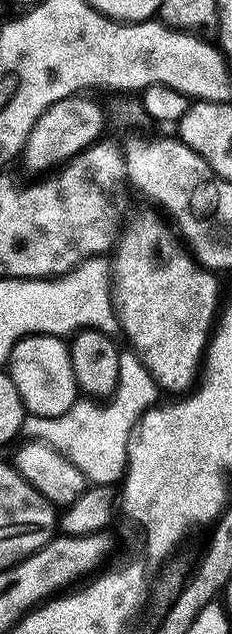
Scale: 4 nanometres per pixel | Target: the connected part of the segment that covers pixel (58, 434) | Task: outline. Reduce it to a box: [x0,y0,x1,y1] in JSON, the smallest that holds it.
[24,352,159,486]

